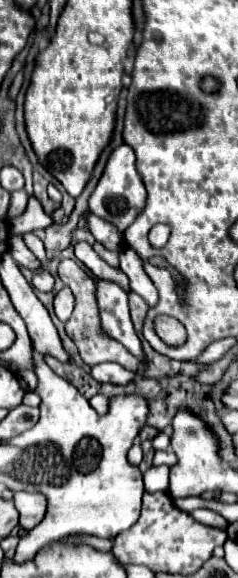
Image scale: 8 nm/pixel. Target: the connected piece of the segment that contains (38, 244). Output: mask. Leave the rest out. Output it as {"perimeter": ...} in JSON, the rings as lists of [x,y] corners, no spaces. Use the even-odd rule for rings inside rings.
{"perimeter":[[[32,232],[24,233],[22,235],[26,247],[36,255],[40,261],[46,261],[46,251],[42,241]]]}

